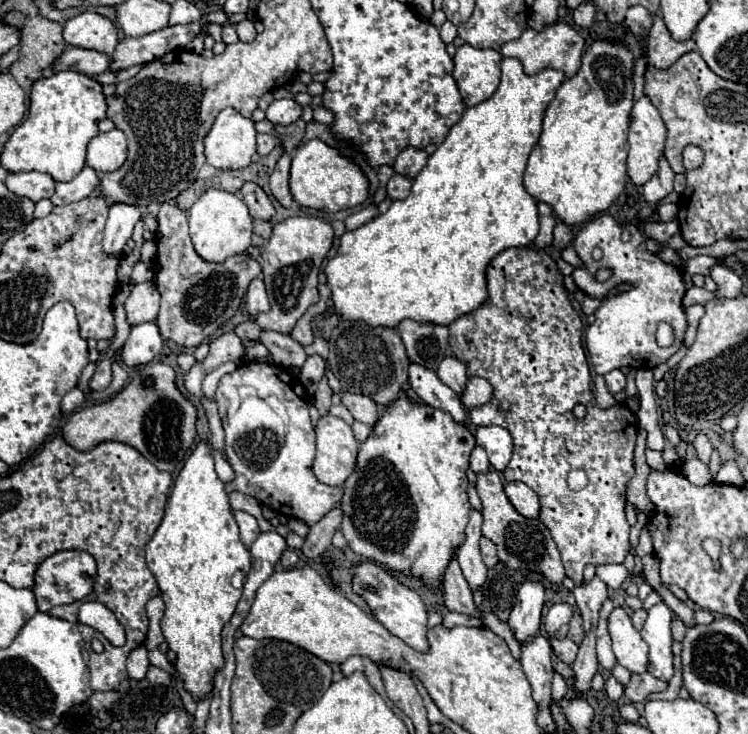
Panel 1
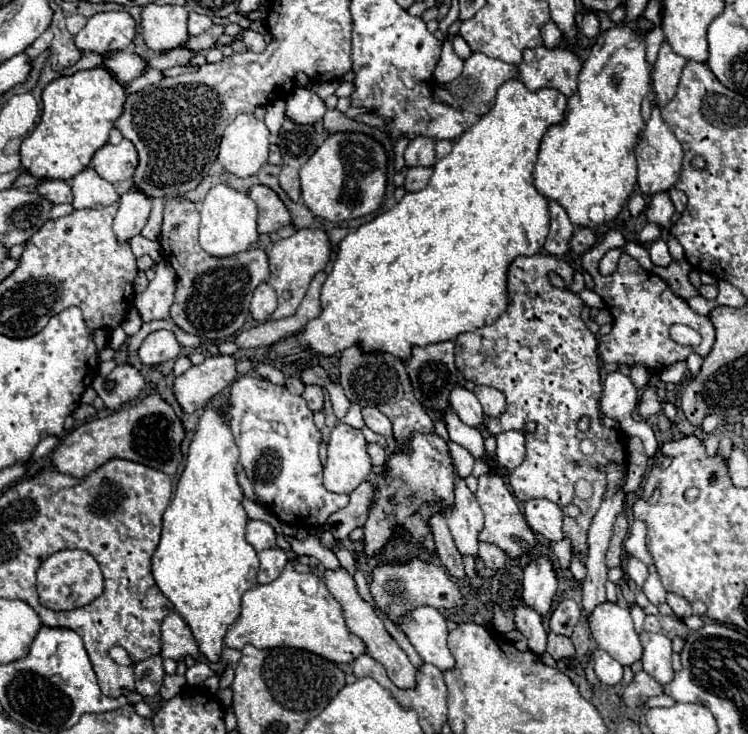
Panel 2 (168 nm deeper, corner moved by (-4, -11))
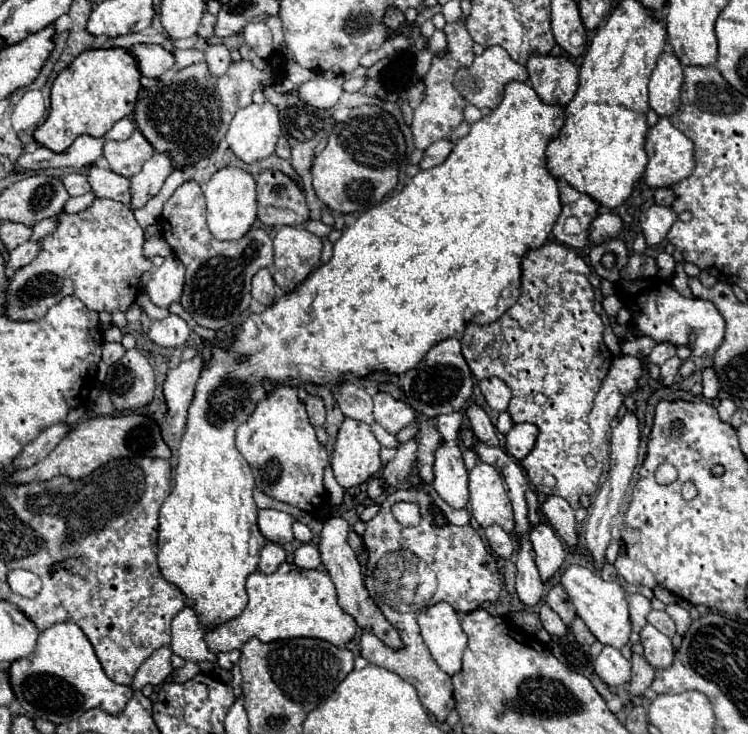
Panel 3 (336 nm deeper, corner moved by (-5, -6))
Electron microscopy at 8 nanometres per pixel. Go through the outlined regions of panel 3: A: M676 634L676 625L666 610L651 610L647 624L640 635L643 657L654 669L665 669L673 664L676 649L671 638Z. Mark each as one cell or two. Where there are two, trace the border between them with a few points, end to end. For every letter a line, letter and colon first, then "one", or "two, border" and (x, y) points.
A: two, border (647, 622), (659, 630), (670, 638)

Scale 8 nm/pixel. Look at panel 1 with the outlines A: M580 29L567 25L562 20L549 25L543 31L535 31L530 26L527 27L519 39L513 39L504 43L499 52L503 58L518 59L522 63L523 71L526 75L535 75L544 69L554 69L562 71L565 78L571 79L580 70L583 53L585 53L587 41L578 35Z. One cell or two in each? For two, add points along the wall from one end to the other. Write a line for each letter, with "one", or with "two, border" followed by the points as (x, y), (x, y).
A: one

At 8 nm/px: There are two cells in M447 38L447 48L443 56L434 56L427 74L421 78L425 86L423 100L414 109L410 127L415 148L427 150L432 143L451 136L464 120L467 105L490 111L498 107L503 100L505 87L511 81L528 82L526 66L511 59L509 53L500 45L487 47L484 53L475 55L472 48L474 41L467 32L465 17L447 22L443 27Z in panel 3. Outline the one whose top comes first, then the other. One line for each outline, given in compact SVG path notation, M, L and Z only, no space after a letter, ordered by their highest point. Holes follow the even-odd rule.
M465 17L459 18L457 21L447 22L443 27L443 33L447 38L447 48L445 48L443 56L436 55L432 58L429 71L421 78L425 86L423 100L414 109L412 123L409 124L415 148L422 151L427 150L432 143L439 141L439 139L449 138L464 120L465 107L470 104L459 93L455 81L457 70L470 67L474 57L476 57L472 50L474 41L467 32Z
M495 45L495 47L485 48L483 54L476 55L470 67L458 69L455 81L459 93L467 99L468 103L487 112L495 109L501 103L505 87L509 82L528 82L528 77L526 66L513 61L503 47Z

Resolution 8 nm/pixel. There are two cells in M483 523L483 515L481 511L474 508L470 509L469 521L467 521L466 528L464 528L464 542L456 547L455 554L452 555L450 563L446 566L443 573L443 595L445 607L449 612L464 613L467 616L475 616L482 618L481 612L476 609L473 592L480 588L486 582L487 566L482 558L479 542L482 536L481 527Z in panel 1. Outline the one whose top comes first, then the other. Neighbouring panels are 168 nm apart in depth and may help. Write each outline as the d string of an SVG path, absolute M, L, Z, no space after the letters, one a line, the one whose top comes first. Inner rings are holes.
M470 509L469 521L464 528L464 542L456 547L455 557L462 568L464 577L474 592L486 582L487 566L482 558L479 542L482 536L483 515L481 511Z
M455 554L452 555L450 563L443 573L442 591L444 593L444 606L449 612L482 618L481 612L475 607L472 588L464 577Z

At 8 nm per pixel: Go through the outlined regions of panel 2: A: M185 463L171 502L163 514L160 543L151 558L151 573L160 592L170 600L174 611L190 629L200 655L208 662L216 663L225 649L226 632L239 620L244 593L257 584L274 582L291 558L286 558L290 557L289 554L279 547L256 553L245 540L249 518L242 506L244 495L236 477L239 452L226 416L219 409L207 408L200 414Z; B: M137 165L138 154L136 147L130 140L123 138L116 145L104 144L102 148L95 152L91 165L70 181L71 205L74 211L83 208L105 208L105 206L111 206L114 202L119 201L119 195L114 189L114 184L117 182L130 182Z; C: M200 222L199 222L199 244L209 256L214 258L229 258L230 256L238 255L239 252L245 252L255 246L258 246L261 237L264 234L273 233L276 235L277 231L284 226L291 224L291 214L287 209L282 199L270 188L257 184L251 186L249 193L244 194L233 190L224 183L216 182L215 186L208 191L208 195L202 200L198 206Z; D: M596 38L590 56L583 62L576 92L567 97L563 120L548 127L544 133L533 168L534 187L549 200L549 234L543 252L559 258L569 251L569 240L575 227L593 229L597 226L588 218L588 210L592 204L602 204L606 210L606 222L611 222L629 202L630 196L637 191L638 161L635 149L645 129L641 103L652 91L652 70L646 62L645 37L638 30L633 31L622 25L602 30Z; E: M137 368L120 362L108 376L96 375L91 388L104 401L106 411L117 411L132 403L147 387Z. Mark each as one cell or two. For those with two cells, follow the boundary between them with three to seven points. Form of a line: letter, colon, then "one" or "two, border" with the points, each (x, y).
A: two, border (257, 553), (258, 568), (257, 583)
B: two, border (89, 166), (101, 176), (113, 185)
C: two, border (249, 193), (249, 198), (257, 208), (256, 229), (260, 237)
D: two, border (549, 201), (553, 199), (575, 226)
E: one

